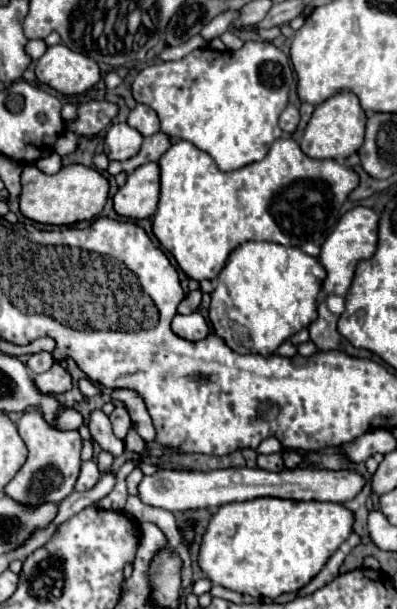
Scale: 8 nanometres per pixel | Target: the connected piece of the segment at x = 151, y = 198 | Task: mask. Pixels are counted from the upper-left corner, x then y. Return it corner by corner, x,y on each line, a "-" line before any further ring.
147,162
135,168
113,198
115,212
129,218
147,218
155,214
159,202
159,164

